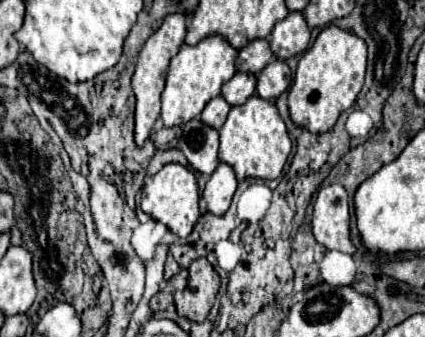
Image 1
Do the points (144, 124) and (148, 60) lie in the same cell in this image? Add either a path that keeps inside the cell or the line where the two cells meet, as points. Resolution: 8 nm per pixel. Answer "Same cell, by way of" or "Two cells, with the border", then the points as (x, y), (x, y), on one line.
Same cell, by way of (149, 92)

